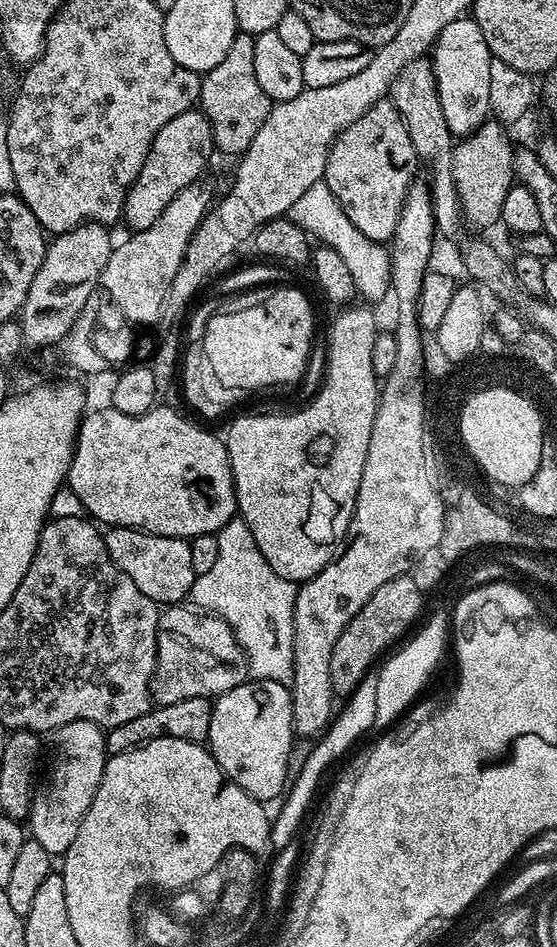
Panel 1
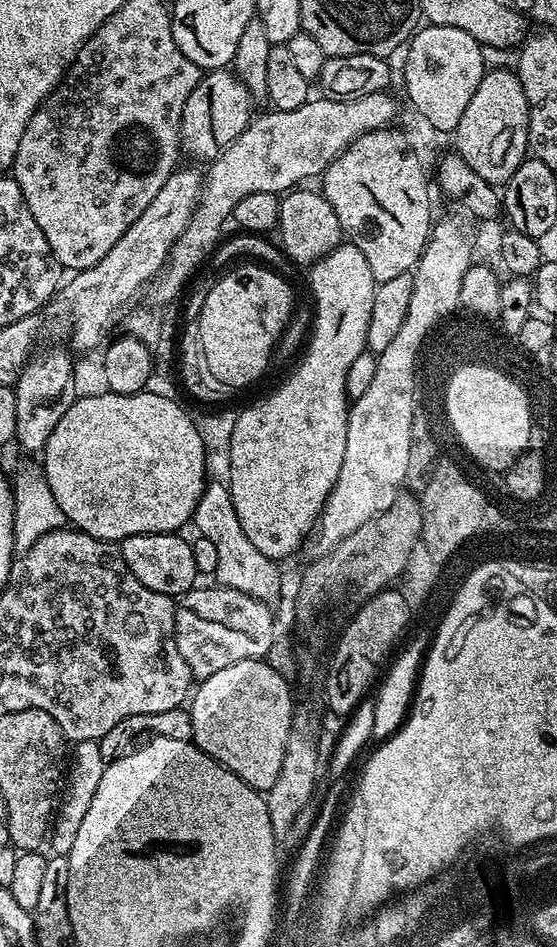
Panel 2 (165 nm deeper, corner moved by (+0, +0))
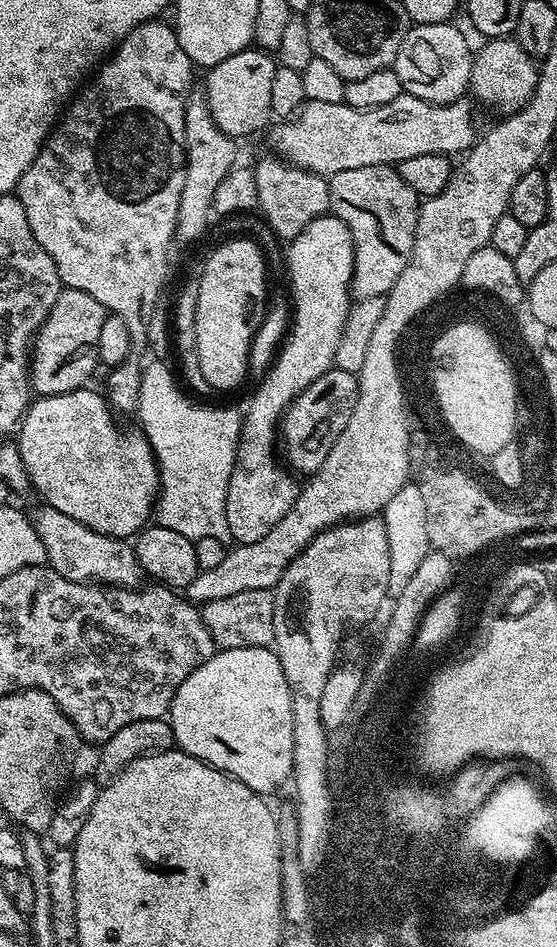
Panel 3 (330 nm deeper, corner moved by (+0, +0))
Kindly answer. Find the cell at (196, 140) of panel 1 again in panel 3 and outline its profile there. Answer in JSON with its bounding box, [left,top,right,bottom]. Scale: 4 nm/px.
[202,46,278,136]

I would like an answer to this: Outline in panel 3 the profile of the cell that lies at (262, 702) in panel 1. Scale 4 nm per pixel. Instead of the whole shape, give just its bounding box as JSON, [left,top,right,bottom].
[166,647,294,794]

